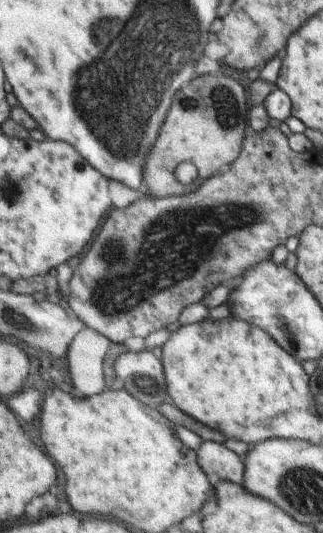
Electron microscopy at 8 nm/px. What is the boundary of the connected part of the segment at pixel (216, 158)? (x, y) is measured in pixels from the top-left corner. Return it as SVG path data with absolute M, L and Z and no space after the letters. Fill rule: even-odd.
M221 73L194 77L187 87L175 93L161 135L145 157L141 191L153 195L148 198L161 199L195 191L203 180L219 174L223 165L233 163L241 153L248 126L247 97L241 83ZM183 101L191 101L191 105L183 107ZM183 161L193 163L197 169L197 179L191 185L181 185L175 177L175 169Z

